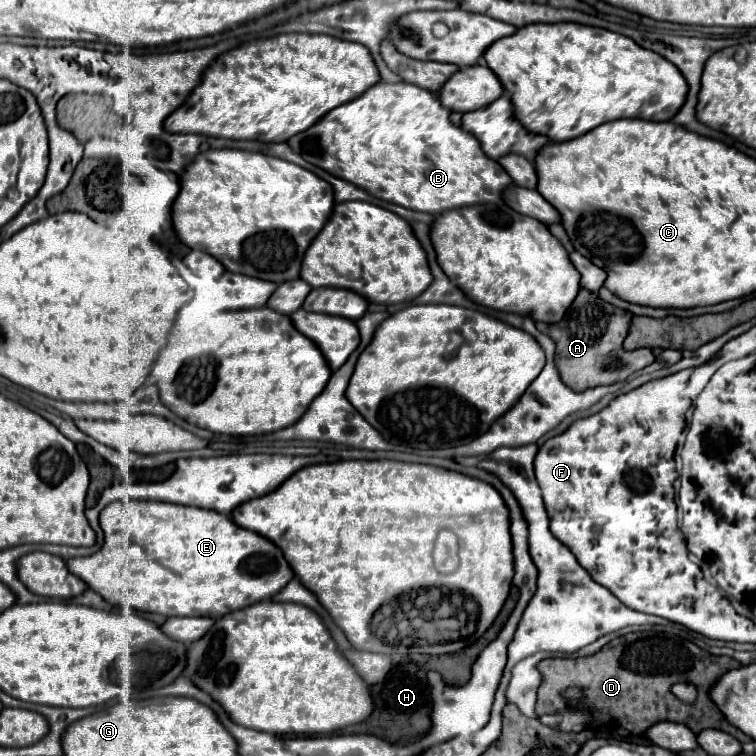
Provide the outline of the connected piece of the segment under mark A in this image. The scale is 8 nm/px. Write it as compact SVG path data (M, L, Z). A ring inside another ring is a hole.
M580 289L578 297L566 311L560 323L546 325L538 323L538 329L544 331L556 343L556 367L560 379L576 391L584 391L588 387L612 385L618 381L626 381L634 371L650 365L654 355L650 349L634 349L624 351L622 341L628 333L628 323L632 319L630 311L618 309L610 303L604 303L596 293Z

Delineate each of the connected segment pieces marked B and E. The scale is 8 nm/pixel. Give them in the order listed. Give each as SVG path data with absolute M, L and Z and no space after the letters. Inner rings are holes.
M378 81L360 97L328 111L320 121L316 121L316 125L304 133L296 133L296 137L290 137L286 143L308 163L364 189L378 199L432 215L476 203L502 203L500 195L512 183L500 163L488 159L468 131L452 125L450 111L438 103L436 95L404 81Z
M114 501L100 513L104 545L88 557L68 559L68 571L80 577L110 605L160 613L164 617L222 617L276 595L292 577L282 551L262 535L242 529L230 517L198 507L156 503L156 501Z

